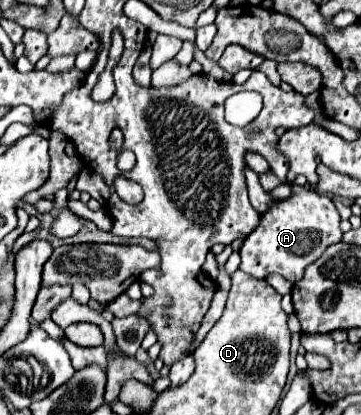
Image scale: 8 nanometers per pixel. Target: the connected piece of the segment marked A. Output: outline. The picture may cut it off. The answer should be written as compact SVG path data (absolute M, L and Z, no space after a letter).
M294 185L292 189L294 189L294 195L290 199L278 201L270 211L266 211L260 217L260 225L244 239L244 245L240 249L240 259L242 259L240 269L248 271L252 277L266 279L270 273L278 273L284 279L288 279L290 283L296 283L302 279L306 265L314 263L326 251L326 247L342 241L342 231L338 229L340 215L334 215L338 211L336 211L332 199L326 195L318 195L316 191L312 191L308 187L296 187Z

